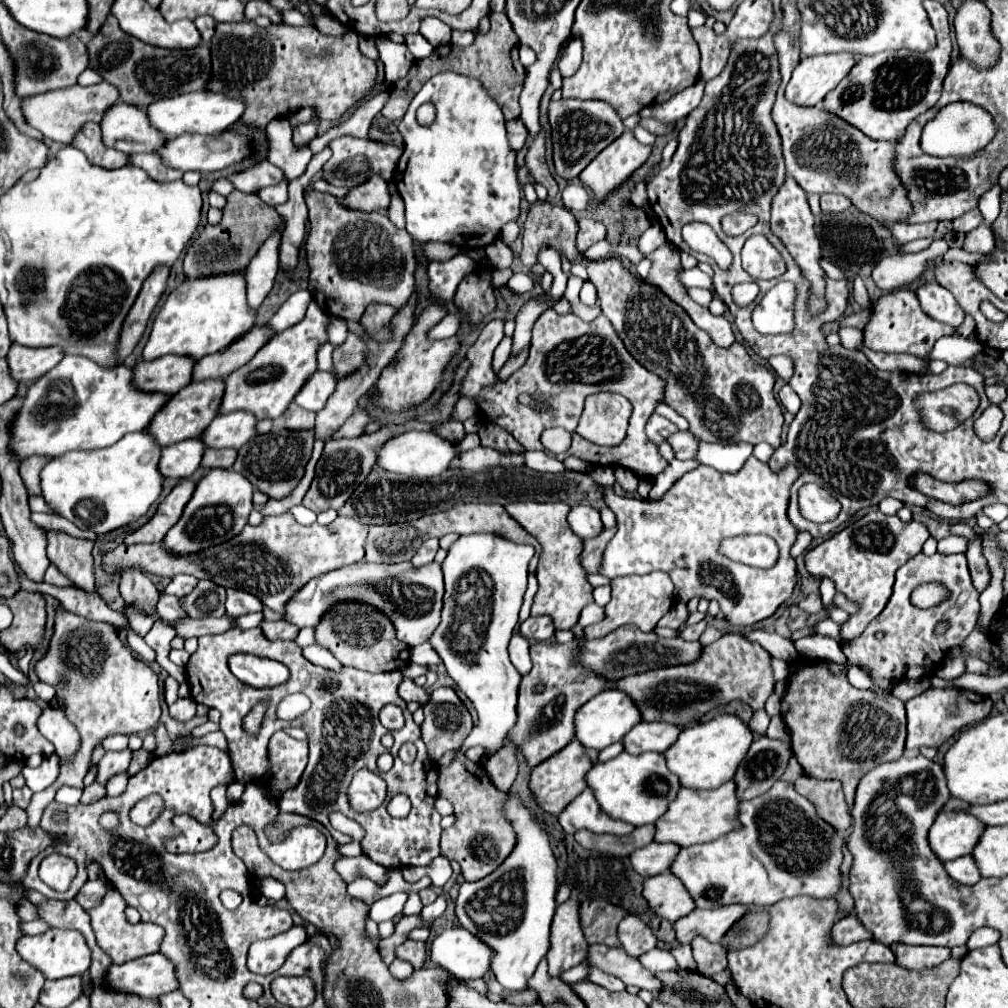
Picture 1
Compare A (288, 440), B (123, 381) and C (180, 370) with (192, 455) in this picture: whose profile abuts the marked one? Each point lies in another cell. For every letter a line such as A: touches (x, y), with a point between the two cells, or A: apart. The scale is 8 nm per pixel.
A: apart
B: apart
C: apart

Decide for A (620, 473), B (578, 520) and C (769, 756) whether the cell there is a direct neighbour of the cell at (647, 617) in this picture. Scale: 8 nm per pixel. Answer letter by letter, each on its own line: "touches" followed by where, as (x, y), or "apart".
A: apart
B: apart
C: apart

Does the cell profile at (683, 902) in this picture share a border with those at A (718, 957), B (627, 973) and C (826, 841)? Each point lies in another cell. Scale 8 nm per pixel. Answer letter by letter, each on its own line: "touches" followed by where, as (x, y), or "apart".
A: apart
B: apart
C: touches (683, 888)

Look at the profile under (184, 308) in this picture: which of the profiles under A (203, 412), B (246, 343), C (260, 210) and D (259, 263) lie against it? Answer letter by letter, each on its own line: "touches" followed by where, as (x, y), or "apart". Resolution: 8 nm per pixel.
A: apart
B: touches (225, 348)
C: touches (215, 275)
D: touches (245, 293)

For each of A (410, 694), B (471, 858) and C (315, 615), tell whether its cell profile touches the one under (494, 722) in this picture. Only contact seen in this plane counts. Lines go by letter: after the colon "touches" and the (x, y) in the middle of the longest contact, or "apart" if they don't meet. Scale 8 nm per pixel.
A: apart
B: touches (451, 760)
C: touches (442, 603)

